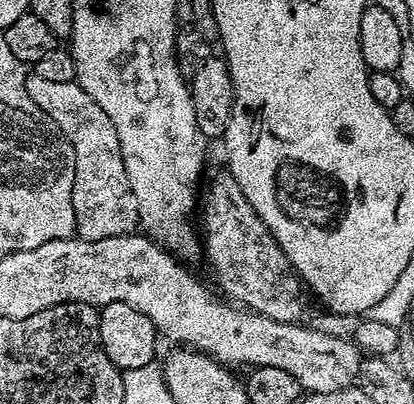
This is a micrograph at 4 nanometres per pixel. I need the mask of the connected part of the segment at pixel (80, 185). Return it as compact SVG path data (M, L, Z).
M31 72L26 79L26 90L32 103L72 143L76 155L76 179L72 183L75 234L83 241L131 236L139 228L136 195L132 195L132 183L128 183L128 171L124 171L120 139L116 127L112 127L112 119L100 111L100 103L81 89L77 80L55 83Z

